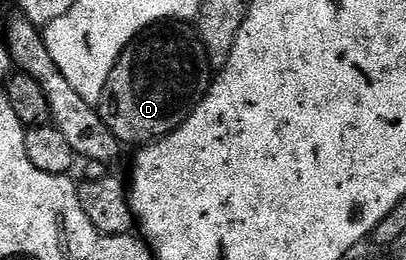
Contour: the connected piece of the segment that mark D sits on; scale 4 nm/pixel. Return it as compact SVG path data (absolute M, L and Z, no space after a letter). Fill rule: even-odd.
M163 22L146 29L120 54L96 107L119 144L145 146L180 127L211 83L212 65L197 31L186 22Z

